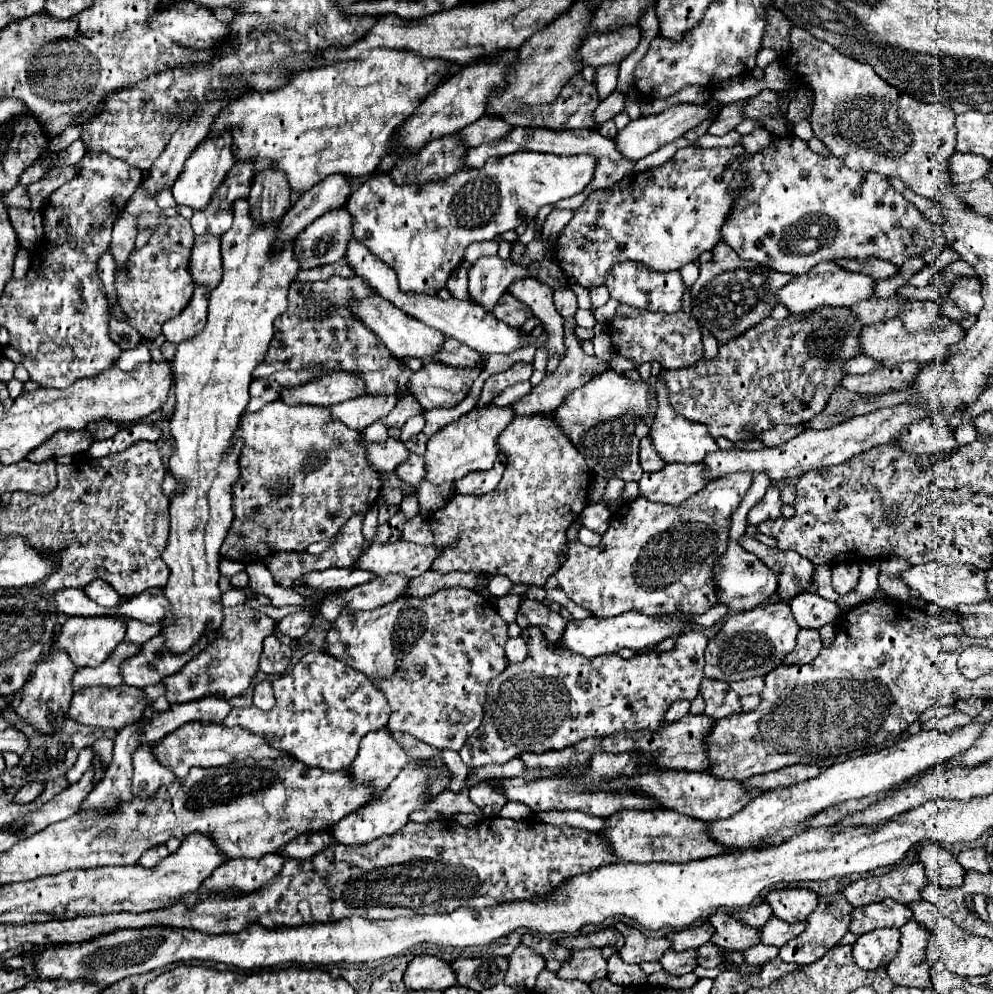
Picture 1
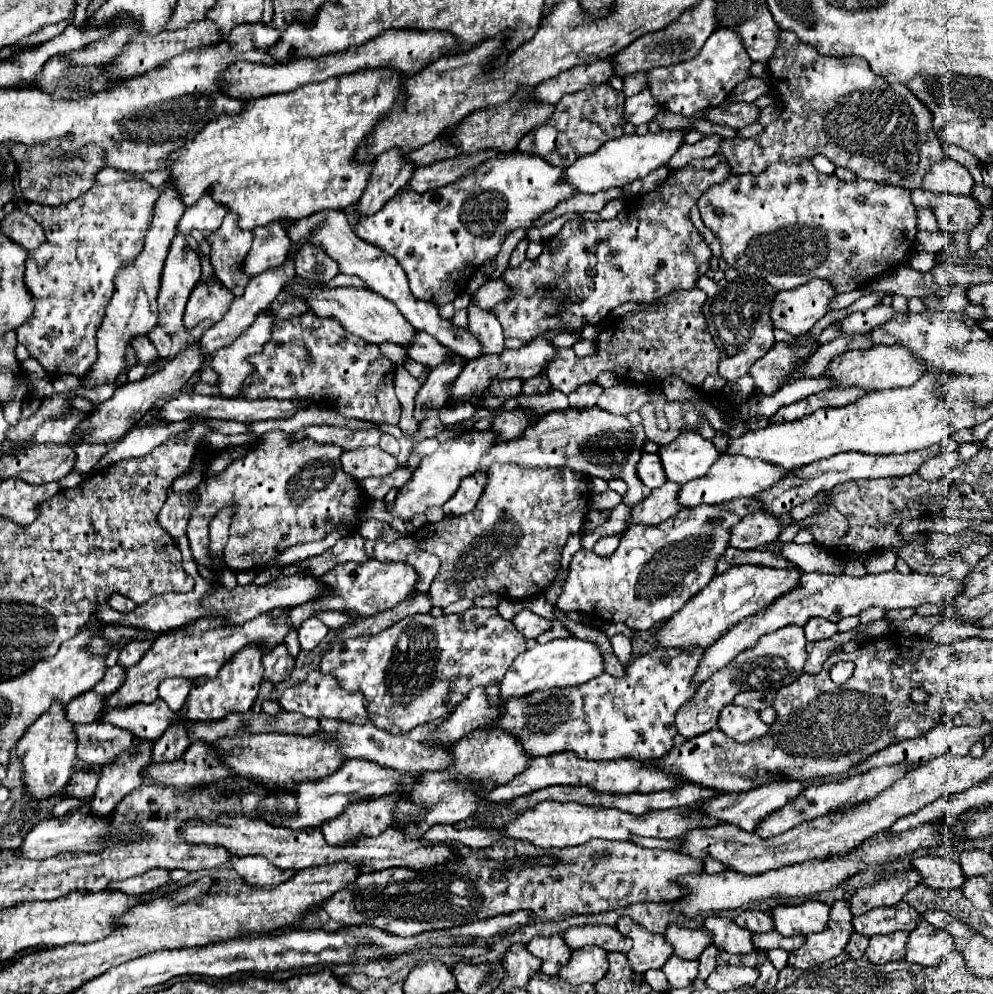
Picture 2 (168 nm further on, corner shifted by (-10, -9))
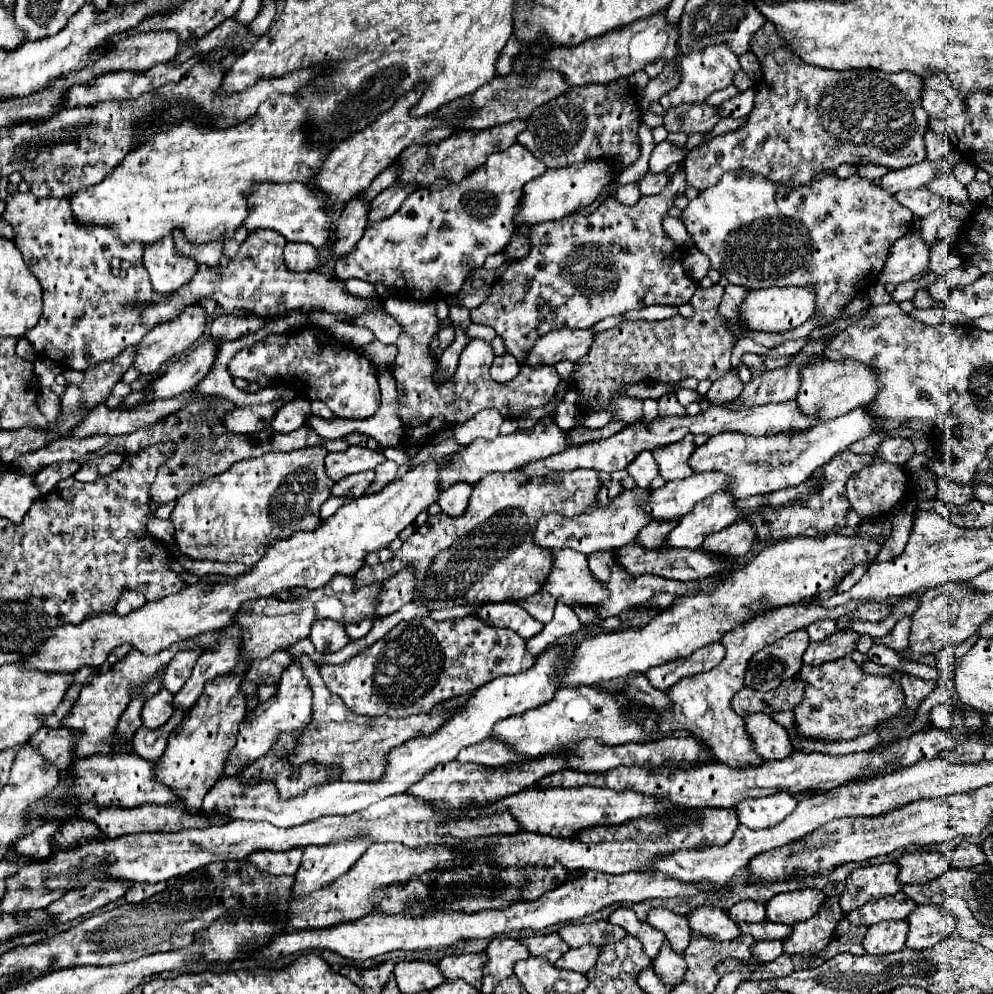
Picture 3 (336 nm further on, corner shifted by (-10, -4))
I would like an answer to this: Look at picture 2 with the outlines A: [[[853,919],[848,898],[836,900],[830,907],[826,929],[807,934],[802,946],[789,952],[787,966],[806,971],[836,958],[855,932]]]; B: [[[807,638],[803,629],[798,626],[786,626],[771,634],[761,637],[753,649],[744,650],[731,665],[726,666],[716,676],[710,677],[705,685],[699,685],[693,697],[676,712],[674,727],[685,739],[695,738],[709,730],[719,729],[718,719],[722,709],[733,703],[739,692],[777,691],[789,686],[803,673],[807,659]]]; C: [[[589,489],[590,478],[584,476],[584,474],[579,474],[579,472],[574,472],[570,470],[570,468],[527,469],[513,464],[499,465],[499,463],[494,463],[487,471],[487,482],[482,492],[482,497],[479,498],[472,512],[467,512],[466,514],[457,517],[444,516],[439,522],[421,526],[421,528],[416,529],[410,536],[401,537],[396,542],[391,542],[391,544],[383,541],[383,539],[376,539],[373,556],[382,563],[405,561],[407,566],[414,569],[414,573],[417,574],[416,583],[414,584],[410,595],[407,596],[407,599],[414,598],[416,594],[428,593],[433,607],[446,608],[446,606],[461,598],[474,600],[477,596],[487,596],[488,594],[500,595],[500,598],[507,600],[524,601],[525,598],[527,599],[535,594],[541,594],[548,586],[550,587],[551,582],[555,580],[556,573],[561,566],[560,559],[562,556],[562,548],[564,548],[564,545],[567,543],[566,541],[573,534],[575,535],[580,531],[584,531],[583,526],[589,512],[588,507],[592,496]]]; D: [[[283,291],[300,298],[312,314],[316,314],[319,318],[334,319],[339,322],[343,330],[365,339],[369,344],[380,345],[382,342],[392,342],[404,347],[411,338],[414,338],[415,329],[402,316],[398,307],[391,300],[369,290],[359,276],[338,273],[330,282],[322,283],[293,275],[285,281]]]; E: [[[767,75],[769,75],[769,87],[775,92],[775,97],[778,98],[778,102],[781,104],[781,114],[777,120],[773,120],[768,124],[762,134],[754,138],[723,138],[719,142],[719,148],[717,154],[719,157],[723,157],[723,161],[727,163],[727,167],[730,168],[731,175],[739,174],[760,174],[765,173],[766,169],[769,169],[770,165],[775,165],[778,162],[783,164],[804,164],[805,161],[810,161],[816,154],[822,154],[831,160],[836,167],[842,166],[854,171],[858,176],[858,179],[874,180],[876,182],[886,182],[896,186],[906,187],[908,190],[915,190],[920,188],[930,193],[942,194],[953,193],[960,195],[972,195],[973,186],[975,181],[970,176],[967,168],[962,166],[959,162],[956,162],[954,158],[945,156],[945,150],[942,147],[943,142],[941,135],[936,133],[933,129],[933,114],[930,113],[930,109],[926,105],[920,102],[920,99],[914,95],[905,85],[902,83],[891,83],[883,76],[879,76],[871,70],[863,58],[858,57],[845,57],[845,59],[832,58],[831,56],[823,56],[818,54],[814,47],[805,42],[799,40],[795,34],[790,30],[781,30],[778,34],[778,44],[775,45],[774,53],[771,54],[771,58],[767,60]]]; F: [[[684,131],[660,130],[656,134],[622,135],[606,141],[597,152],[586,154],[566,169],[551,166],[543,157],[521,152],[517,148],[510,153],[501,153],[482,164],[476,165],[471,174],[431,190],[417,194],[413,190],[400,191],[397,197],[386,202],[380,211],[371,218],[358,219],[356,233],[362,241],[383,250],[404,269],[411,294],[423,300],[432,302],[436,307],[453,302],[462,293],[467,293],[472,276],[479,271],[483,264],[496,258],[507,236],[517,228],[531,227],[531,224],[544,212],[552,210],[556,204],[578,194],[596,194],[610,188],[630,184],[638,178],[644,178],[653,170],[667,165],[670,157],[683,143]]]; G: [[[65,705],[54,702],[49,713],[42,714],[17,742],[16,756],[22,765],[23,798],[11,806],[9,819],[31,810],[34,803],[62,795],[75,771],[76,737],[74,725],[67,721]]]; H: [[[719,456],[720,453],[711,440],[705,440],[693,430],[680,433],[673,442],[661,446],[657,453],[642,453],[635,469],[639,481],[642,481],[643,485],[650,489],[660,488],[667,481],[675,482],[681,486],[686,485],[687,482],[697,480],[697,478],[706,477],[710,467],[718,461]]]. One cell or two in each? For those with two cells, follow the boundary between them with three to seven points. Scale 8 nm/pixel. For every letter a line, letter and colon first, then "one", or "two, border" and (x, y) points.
A: one
B: one
C: two, border (405, 560), (416, 549), (432, 553), (438, 559), (439, 566), (427, 592)
D: two, border (327, 283), (329, 287), (338, 285), (366, 287)
E: two, border (945, 157), (929, 166), (921, 179), (920, 187)
F: two, border (564, 169), (560, 179), (575, 192)
G: one
H: two, border (657, 453), (658, 459), (661, 462), (662, 473), (667, 480)

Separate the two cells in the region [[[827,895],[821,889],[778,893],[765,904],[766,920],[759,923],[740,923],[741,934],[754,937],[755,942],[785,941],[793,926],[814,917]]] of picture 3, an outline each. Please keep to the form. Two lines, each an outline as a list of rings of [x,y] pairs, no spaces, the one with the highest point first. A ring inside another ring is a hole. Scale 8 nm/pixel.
[[[815,888],[778,893],[765,904],[766,920],[797,925],[814,917],[826,898],[821,889]]]
[[[764,920],[759,923],[740,923],[738,928],[741,934],[754,937],[755,942],[761,941],[785,941],[786,937],[790,937],[793,926],[785,925],[785,923],[773,923]]]

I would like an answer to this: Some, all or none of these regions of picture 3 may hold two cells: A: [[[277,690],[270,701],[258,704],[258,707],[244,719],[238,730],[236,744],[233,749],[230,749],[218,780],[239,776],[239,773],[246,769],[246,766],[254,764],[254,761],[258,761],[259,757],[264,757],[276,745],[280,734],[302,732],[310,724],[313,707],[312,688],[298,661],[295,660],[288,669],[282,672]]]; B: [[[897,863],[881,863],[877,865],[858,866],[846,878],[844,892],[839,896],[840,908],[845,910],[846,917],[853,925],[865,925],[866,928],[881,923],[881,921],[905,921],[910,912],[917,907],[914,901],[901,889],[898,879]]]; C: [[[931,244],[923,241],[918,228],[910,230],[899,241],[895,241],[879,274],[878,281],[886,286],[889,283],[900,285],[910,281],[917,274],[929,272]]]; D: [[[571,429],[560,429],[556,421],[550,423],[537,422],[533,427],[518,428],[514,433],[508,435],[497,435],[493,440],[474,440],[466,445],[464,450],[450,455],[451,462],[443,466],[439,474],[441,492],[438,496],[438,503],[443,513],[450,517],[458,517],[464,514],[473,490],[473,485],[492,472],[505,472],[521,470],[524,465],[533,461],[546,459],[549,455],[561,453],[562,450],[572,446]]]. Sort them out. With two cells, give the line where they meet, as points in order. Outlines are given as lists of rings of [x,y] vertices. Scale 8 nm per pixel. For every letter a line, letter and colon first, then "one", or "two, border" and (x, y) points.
A: one
B: two, border (900, 890), (877, 899), (871, 899), (853, 908), (846, 914)
C: one
D: two, border (472, 485), (458, 481), (441, 491)

